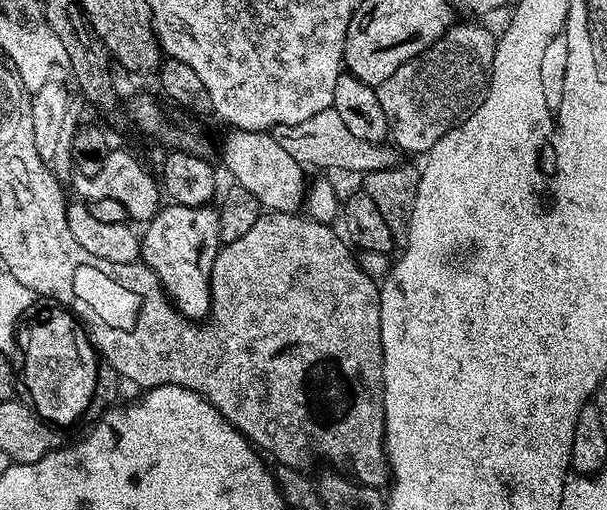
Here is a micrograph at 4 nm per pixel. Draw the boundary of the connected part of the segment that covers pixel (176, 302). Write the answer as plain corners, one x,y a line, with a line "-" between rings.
169,203
145,223
140,239
140,260
159,277
176,310
185,319
202,320
211,313
214,258
221,247
220,215
215,207

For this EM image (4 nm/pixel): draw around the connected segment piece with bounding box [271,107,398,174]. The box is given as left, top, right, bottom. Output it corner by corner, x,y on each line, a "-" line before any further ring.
332,107
322,110
322,114
314,114
314,118
306,118
306,122
298,122
294,126
273,128
271,134
274,142
278,142
282,146
282,150
286,150
286,154
290,154
290,158
294,158
294,162
303,164
309,169
341,168
344,172
367,174
395,168
398,163
397,149
391,143
371,144
362,142
362,138
354,138
354,134
350,134
350,130
346,130
342,118
338,118
338,114

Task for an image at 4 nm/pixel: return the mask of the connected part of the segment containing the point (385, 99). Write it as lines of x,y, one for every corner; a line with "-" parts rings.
453,23
434,46
398,66
386,82
375,85
378,102
382,102
382,114
386,114
391,143
401,153
427,154
438,138
456,127
483,100
492,63
498,59
496,41
494,32
492,36
488,28

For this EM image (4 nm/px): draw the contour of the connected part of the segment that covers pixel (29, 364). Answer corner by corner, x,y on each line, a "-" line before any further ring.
67,310
56,311
60,312
52,312
28,328
28,337
24,340
22,388
28,391
27,399
41,420
61,426
72,424
87,413
95,394
98,353
79,319

